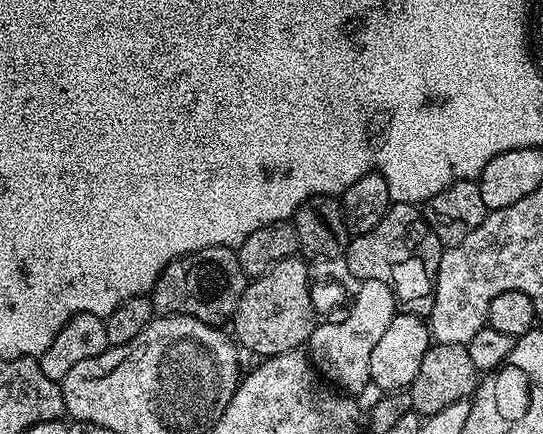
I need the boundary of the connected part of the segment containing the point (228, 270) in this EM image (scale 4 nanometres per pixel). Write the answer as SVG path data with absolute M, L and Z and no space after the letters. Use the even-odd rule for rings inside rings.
M211 246L202 248L193 254L176 258L158 276L156 285L150 291L153 307L164 314L185 314L194 316L211 326L220 326L231 319L238 308L238 300L242 300L242 292L249 284L248 275L242 272L242 264L238 264L235 249L230 246Z

